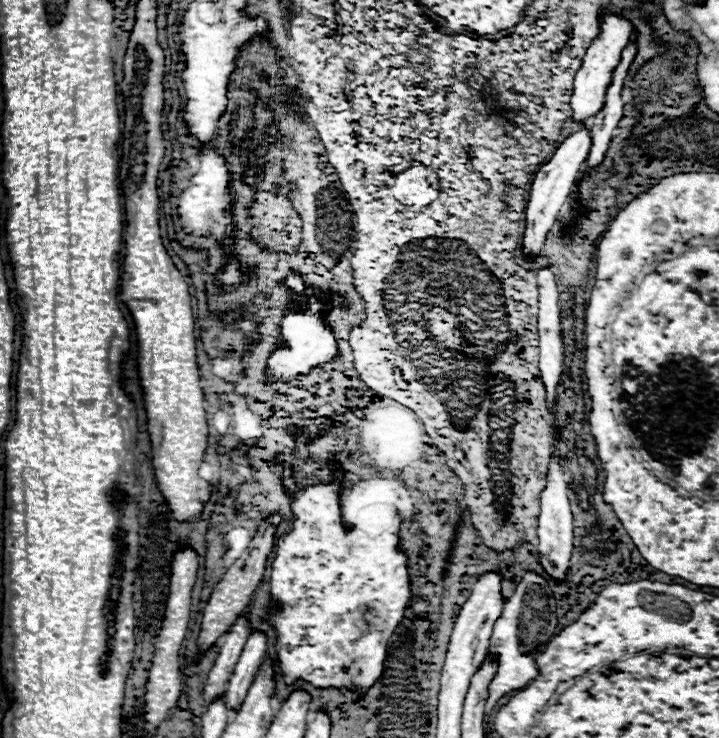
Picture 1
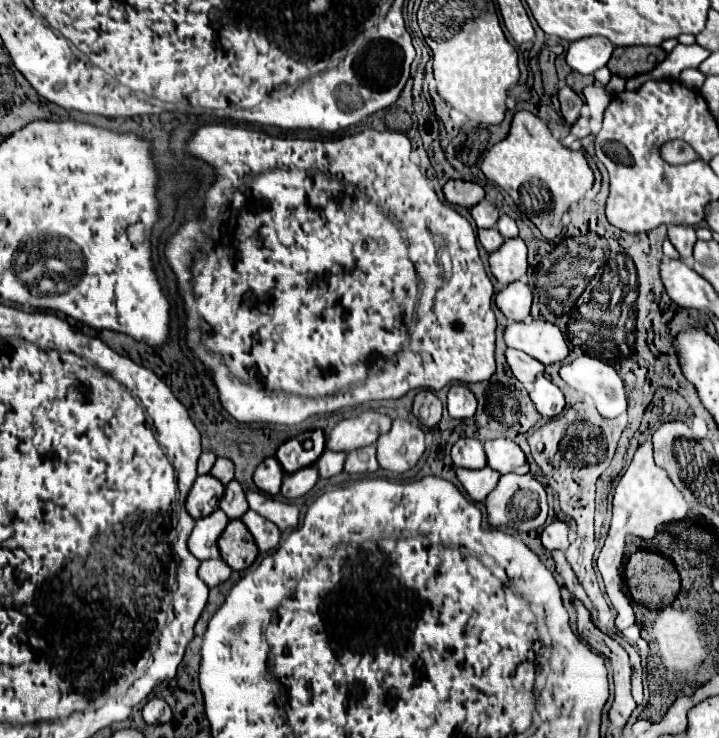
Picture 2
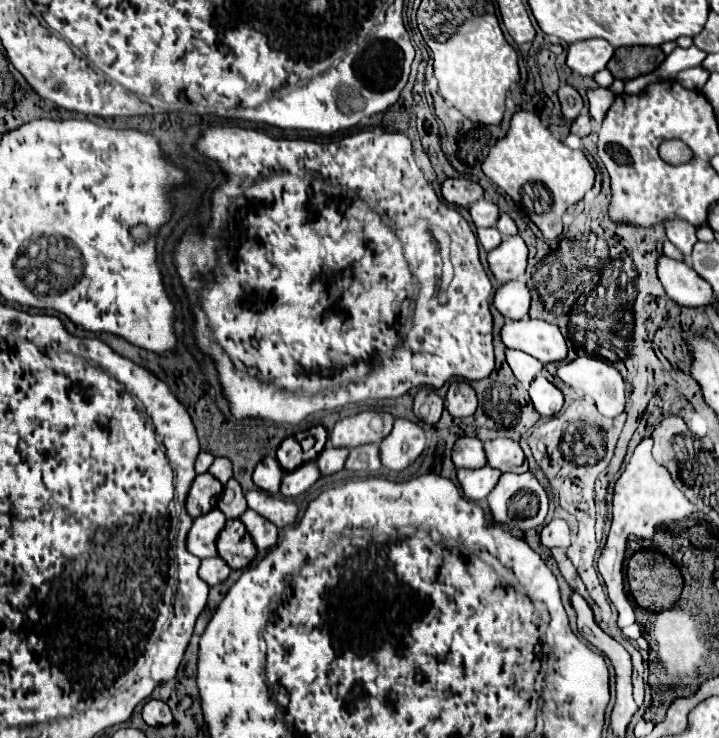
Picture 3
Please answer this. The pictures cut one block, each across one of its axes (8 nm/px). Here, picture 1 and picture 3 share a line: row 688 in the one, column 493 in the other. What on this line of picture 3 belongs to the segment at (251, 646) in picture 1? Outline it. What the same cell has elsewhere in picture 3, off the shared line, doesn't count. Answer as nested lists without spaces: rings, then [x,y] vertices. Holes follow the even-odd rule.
[[[478,228],[478,240],[486,250],[496,248],[502,242],[502,234],[496,228]]]

